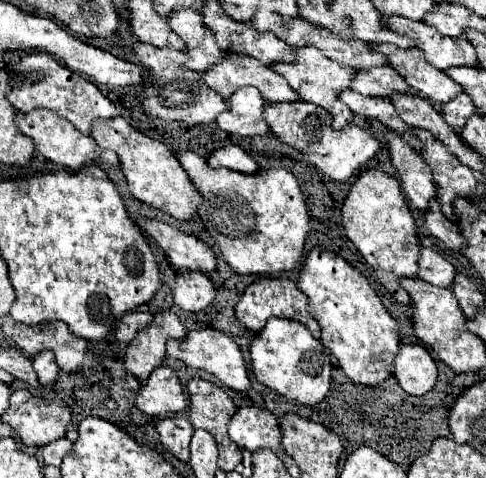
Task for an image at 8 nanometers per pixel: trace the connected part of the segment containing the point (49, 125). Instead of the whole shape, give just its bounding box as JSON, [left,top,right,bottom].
[17,109,101,171]

